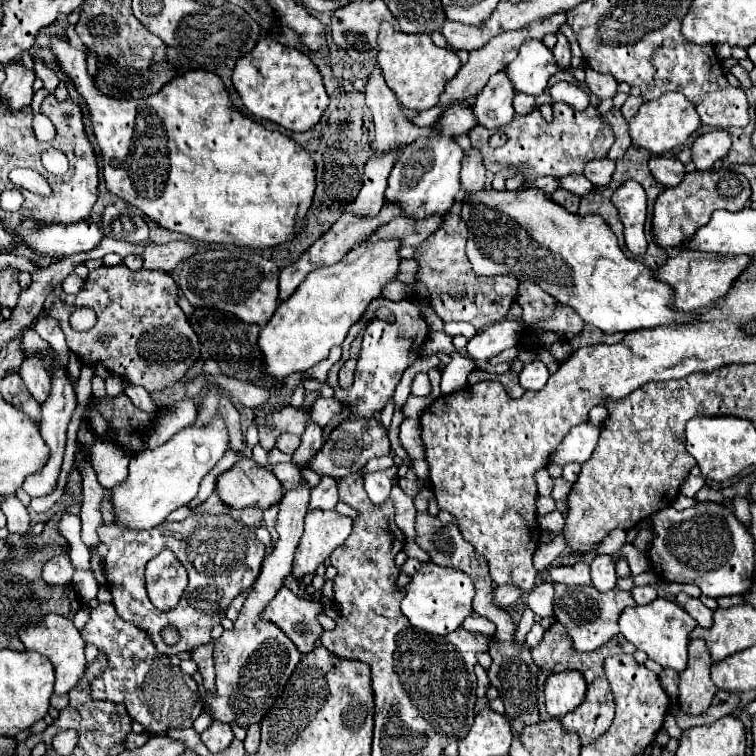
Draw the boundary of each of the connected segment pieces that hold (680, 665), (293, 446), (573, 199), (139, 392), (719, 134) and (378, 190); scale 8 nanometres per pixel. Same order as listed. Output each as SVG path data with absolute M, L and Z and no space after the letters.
M657 598L647 606L635 606L625 608L619 616L619 628L621 634L635 644L637 650L643 650L647 658L655 660L663 668L673 668L677 672L683 672L687 668L687 646L689 646L689 632L697 626L697 620L691 618L679 604Z
M281 434L281 436L277 438L277 448L279 448L281 452L289 454L289 456L293 456L293 452L299 448L299 444L301 444L301 438L295 436L295 434Z
M559 188L559 190L555 190L553 194L551 194L551 200L555 200L557 204L561 204L563 208L569 208L569 212L577 212L577 208L579 208L579 196L575 196L573 192L569 192L569 190L563 190L563 188Z
M125 382L125 394L131 398L131 402L139 408L139 410L143 410L143 412L151 412L151 408L155 406L155 402L153 402L153 398L149 396L149 392L147 390L143 390L141 386L135 386L135 384L131 384L131 382Z
M713 130L697 136L691 150L697 170L709 170L715 160L723 158L731 148L731 134L727 130Z
M391 148L387 152L375 154L369 158L365 164L365 178L363 178L363 188L359 190L357 198L347 204L345 212L351 212L355 216L377 216L379 210L383 208L383 192L387 188L387 176L395 164L395 160L403 154L403 148Z

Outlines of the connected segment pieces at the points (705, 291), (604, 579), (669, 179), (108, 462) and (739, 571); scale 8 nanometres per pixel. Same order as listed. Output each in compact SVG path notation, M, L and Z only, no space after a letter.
M681 250L677 256L669 258L657 272L655 278L671 286L673 300L671 308L675 312L693 312L697 308L711 308L711 304L725 296L733 284L733 280L743 272L743 266L749 264L749 256L719 256L713 252L695 252Z
M595 556L591 562L591 580L599 592L609 592L615 588L615 564L609 556Z
M671 154L671 156L651 156L649 170L655 176L655 180L665 184L667 188L679 184L685 176L685 164L675 154Z
M95 440L91 446L91 464L97 472L99 482L109 488L127 478L127 464L129 464L131 454L123 452L117 444L109 440Z
M701 502L687 510L675 510L673 506L669 506L669 508L655 512L653 524L655 524L655 540L649 548L649 560L651 560L655 574L659 574L661 578L665 578L669 582L695 584L709 598L745 594L747 588L751 588L753 572L755 572L753 570L753 562L755 562L753 538L751 538L749 530L735 518L735 514L729 508L725 508L723 504Z

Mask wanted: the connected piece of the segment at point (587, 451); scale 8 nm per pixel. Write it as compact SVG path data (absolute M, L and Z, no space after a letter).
M589 422L577 424L565 434L561 444L553 450L549 462L559 464L559 466L569 464L569 462L583 464L593 454L595 446L597 446L597 438L599 438L597 426L593 426Z

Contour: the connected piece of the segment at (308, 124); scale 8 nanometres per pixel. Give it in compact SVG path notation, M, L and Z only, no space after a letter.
M261 38L253 52L237 60L233 68L233 86L255 118L271 120L293 132L313 128L329 104L317 66L297 48L289 48L273 38Z

